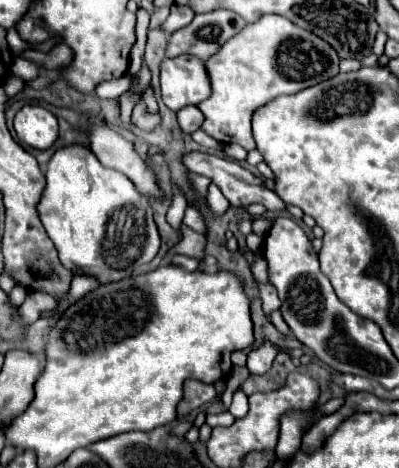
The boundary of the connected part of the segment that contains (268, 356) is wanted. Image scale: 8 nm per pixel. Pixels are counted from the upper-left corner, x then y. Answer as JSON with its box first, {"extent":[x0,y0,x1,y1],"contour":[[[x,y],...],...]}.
{"extent":[248,342,278,376],"contour":[[[266,342],[260,348],[252,350],[248,354],[248,370],[250,370],[250,374],[258,374],[258,376],[266,374],[270,370],[276,354],[278,354],[278,348],[274,344],[270,344],[270,342]]]}

